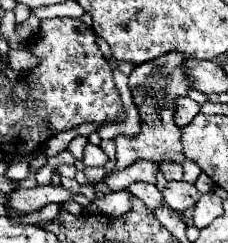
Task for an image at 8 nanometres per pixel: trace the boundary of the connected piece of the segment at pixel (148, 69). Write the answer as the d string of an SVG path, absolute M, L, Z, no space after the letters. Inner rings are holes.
M168 53L166 57L158 57L154 61L134 67L134 71L130 73L128 85L132 89L134 103L136 103L140 117L142 117L142 131L138 137L124 137L124 135L114 137L114 141L116 141L116 169L124 169L138 159L156 161L156 163L160 163L160 161L182 163L184 161L180 129L174 123L176 97L186 95L188 85L190 85L186 73L182 71L182 61L184 61L182 55Z

